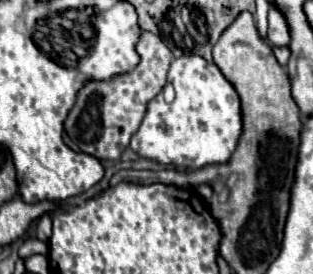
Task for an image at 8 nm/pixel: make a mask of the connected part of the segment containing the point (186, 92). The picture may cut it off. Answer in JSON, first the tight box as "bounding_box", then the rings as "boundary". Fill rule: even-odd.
{"bounding_box":[129,55,241,169],"boundary":[[[199,55],[175,59],[167,81],[175,87],[175,101],[165,103],[163,95],[153,97],[129,147],[139,157],[179,169],[201,169],[213,163],[227,163],[241,133],[241,103],[235,87],[223,77],[215,63],[207,63]]]}

